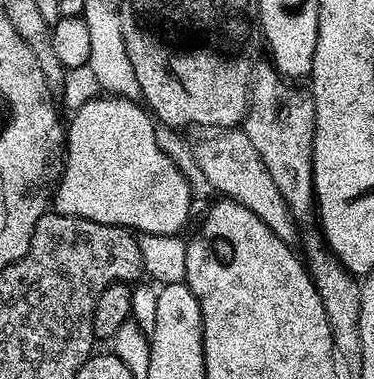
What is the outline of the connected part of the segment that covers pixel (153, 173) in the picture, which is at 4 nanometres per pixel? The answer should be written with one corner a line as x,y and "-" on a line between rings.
98,97
93,98
89,101
87,101
86,104
84,104
81,108
74,110
72,112
71,117
73,117
73,120
68,120
67,123
67,154
65,157
65,172
61,174
61,182
57,185
57,190
55,192
55,207
56,210
60,211
63,215
74,215
75,217
83,217
87,221
95,221
96,223
102,223
103,225
111,225
112,227
124,227
134,233
142,233
144,235
147,234
163,234
163,235
178,235
180,236
182,234
183,229
185,227
185,222
189,219
189,210
192,209
193,203
195,203
195,196
191,190
190,183
186,179
186,177
183,175
183,173
180,171
179,168
177,168
177,163
175,160
172,160
171,157
167,155
166,152
163,151
159,147
159,145
156,143
156,131
157,127
155,126
154,120
151,118
150,112
146,110
144,106
140,102
134,101
132,99
122,99
118,97

